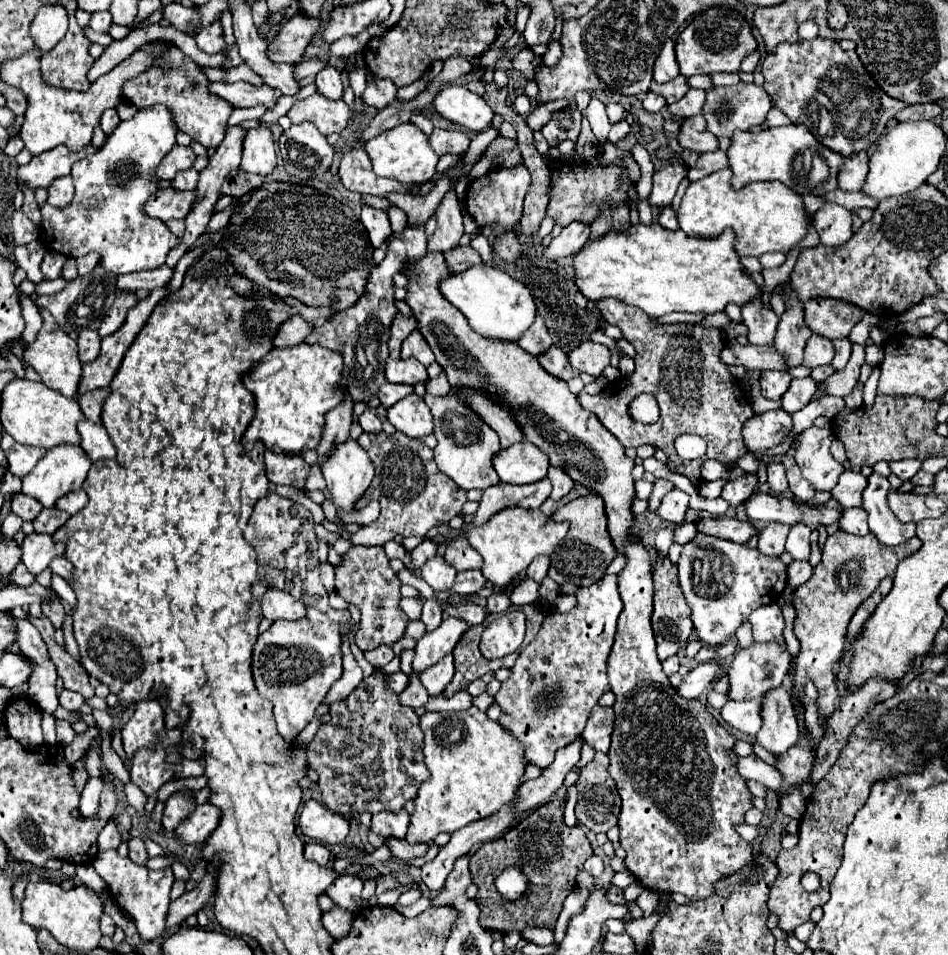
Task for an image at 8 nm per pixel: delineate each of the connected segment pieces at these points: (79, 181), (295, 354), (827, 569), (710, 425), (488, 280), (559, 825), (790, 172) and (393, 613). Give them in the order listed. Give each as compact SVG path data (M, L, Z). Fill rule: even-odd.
M166 105L144 107L132 119L120 121L94 155L80 159L72 167L76 189L72 205L66 209L44 205L40 209L44 245L66 257L94 251L100 255L100 265L114 275L162 267L168 253L180 245L180 237L164 221L146 215L144 207L160 191L156 167L176 145L178 131L174 115Z
M300 343L294 347L274 349L274 357L284 361L278 373L262 381L244 381L256 397L256 415L242 437L242 445L250 451L254 441L260 439L274 453L302 453L306 449L316 449L326 413L344 401L340 385L344 373L342 353L324 349L318 343Z
M838 529L834 535L828 537L822 551L822 561L814 567L812 577L794 593L794 633L802 645L794 661L794 691L798 701L802 701L804 681L812 679L818 687L820 715L832 715L832 711L836 709L836 701L840 699L836 693L834 665L840 661L846 649L846 627L850 623L850 617L860 607L860 603L870 597L870 593L880 585L880 581L888 575L894 575L898 563L904 557L916 553L920 547L922 541L918 537L912 537L906 541L906 545L894 549L880 543L872 533L860 537Z
M602 299L598 307L604 319L620 327L624 339L636 347L636 371L628 377L620 377L618 381L608 383L596 397L582 391L578 395L580 405L592 411L624 447L652 445L662 449L668 455L666 465L672 473L686 475L688 479L700 479L700 465L708 459L722 461L724 465L736 465L736 461L748 453L740 431L754 411L748 401L748 391L738 379L730 375L718 357L720 349L724 349L724 339L718 337L718 329L702 327L700 323L674 323L660 327L654 325L654 321L642 309L626 305L618 299ZM640 393L650 393L658 399L660 419L652 425L638 423L628 415L630 401ZM684 433L700 435L706 441L708 451L704 457L692 461L678 457L674 441Z
M484 263L448 277L442 281L440 291L456 309L464 313L464 317L470 321L470 327L486 339L520 341L524 331L528 331L538 317L538 307L530 289L512 279L508 273Z
M554 799L538 809L534 809L530 815L522 817L516 825L512 825L502 837L484 843L472 857L470 857L470 873L472 873L472 881L478 885L478 897L476 903L480 905L480 925L484 925L484 929L496 929L502 933L514 931L514 929L524 929L528 925L534 927L554 927L556 919L562 911L562 901L574 891L576 887L576 873L582 869L584 861L592 855L592 845L586 837L586 833L580 827L568 827L564 823L564 799ZM506 867L520 867L524 871L524 875L528 877L528 887L524 891L522 897L518 897L516 901L506 901L494 881L496 877L506 869Z
M786 125L786 127L772 127L766 131L740 131L736 137L732 137L732 147L728 149L730 169L734 173L732 187L738 191L748 183L754 181L782 181L796 193L814 193L824 195L828 191L838 189L838 173L844 165L844 157L840 153L834 153L832 149L824 147L808 129L806 125ZM818 155L828 165L828 177L820 183L808 183L812 173L812 157Z
M352 547L336 567L336 593L348 603L354 603L362 613L360 629L354 635L354 643L362 651L376 649L382 643L394 645L394 641L402 637L408 617L398 605L400 581L388 565L388 557L382 547Z

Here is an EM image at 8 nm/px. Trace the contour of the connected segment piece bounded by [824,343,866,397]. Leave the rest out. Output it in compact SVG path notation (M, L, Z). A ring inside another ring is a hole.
M852 343L852 355L850 355L848 365L840 373L834 373L824 381L830 395L846 397L852 393L852 389L858 381L858 375L860 375L860 367L864 365L864 349L866 349L866 345Z

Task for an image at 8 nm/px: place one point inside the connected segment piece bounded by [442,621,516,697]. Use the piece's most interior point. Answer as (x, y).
(470, 665)

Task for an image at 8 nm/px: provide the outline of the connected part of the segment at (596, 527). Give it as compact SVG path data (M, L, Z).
M594 493L586 497L578 497L568 505L560 507L558 511L554 511L552 517L556 521L568 521L570 531L568 531L568 537L564 537L564 541L560 541L556 551L550 555L552 565L550 565L548 577L552 577L558 585L572 583L576 587L588 587L600 581L606 575L608 565L616 557L616 547L608 533L608 521L606 521L602 497Z

